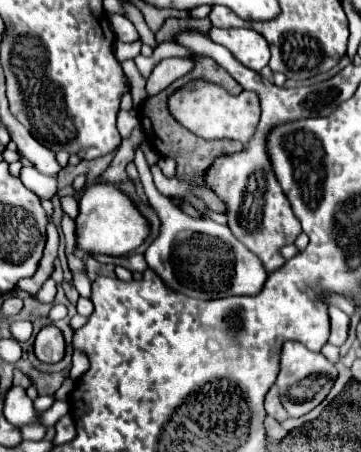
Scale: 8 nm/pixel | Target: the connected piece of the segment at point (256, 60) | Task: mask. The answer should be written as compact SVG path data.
M211 28L209 38L217 44L223 44L231 50L231 54L245 64L247 68L261 72L261 68L269 62L269 44L267 40L249 28Z

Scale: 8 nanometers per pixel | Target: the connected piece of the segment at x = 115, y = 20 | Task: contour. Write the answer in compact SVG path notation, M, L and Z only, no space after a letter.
M109 16L109 22L111 22L111 28L113 28L117 40L121 40L121 42L135 42L135 40L139 40L139 34L137 34L133 22L127 20L125 16Z

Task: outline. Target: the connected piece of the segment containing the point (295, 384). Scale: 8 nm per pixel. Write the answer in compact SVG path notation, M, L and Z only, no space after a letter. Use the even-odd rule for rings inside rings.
M285 342L281 352L281 372L277 376L277 386L281 390L281 400L289 416L303 416L309 410L313 410L317 404L325 400L329 390L333 388L333 382L337 378L337 368L333 362L329 362L321 352L307 350L301 342ZM311 376L311 380L305 380Z

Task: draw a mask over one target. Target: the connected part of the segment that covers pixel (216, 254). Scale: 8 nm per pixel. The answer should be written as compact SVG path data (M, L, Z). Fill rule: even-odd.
M135 148L133 162L139 170L139 178L141 178L145 196L161 218L159 236L151 242L151 246L145 252L145 260L147 260L149 268L171 290L181 292L191 298L199 298L199 300L257 294L269 276L265 266L261 264L261 260L255 254L251 254L245 248L245 244L233 236L229 226L221 226L209 218L193 218L193 216L185 214L181 208L177 208L171 202L171 198L157 192L157 188L151 180L149 164L147 164L141 148Z

